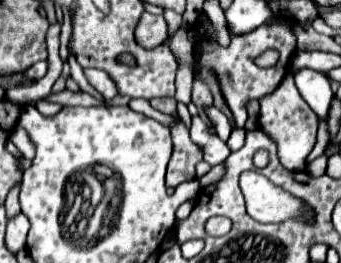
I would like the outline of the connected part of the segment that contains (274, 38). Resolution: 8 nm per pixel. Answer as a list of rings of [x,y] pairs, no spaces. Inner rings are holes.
[[[274,18],[272,24],[262,24],[258,30],[254,32],[248,32],[248,36],[232,36],[232,42],[228,48],[222,48],[218,42],[216,42],[216,34],[212,30],[212,24],[208,20],[202,20],[198,24],[198,32],[204,40],[210,40],[210,44],[214,46],[214,52],[208,54],[208,56],[196,56],[196,62],[194,66],[196,68],[212,68],[216,74],[218,74],[218,80],[222,84],[222,94],[228,102],[228,107],[234,116],[234,124],[237,128],[244,128],[248,119],[246,111],[246,104],[250,100],[262,100],[264,96],[272,94],[280,82],[284,80],[286,76],[286,68],[288,68],[288,62],[296,50],[296,38],[294,34],[290,32],[292,28],[292,20],[290,18]],[[268,48],[274,48],[280,52],[280,60],[276,66],[272,68],[260,68],[254,64],[254,60]]]

